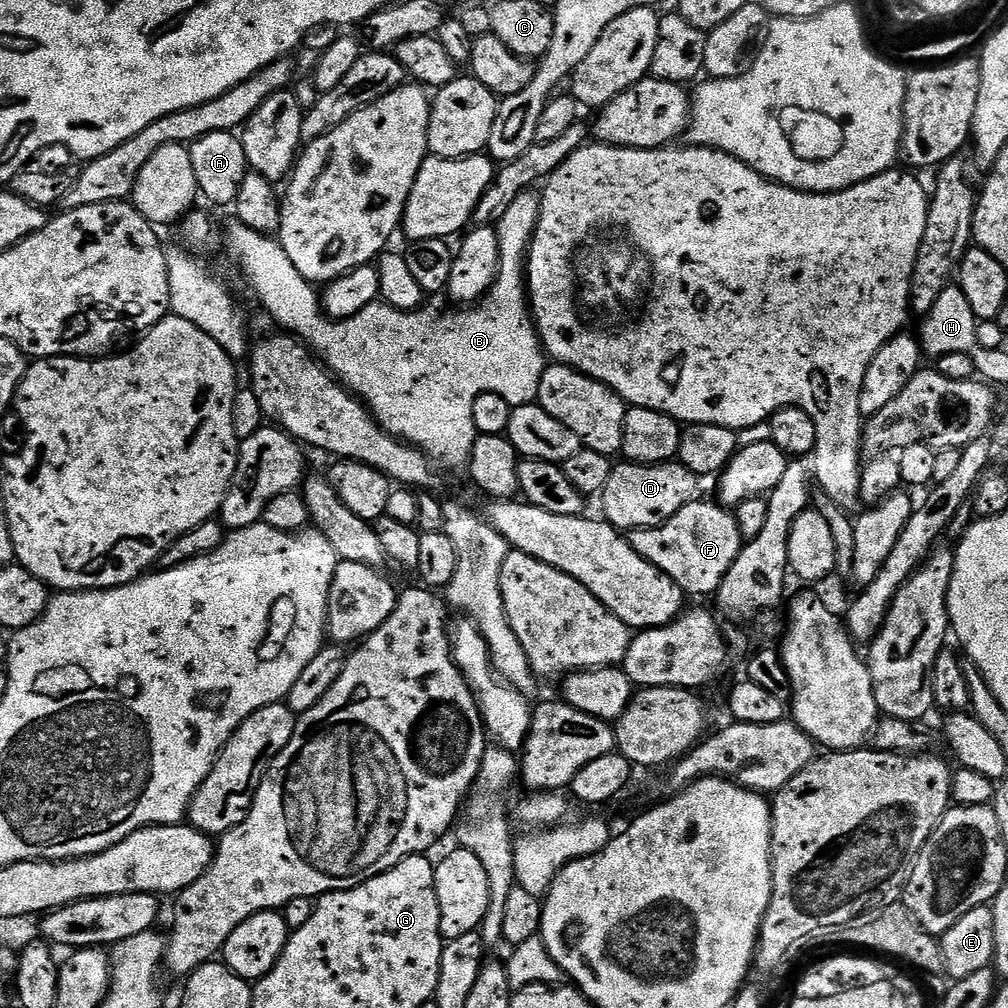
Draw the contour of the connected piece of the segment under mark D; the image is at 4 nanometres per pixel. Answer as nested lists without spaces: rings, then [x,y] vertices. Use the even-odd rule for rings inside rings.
[[[620,462],[610,474],[610,482],[606,482],[602,493],[604,500],[603,519],[621,530],[633,528],[656,528],[665,524],[682,506],[697,499],[696,484],[698,477],[679,462],[666,464],[633,464]]]

